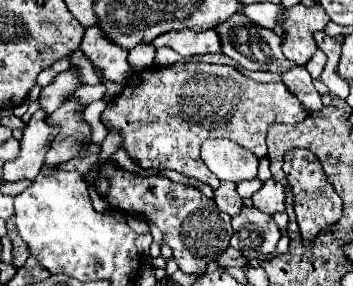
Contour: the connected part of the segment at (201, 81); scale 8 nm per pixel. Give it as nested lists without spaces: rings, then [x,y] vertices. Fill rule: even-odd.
[[[175,62],[171,66],[149,66],[141,72],[133,72],[127,80],[123,92],[107,106],[101,114],[103,124],[111,130],[113,126],[123,132],[123,148],[129,152],[135,164],[147,170],[175,170],[187,178],[209,184],[213,190],[219,186],[219,178],[213,178],[213,172],[201,160],[201,144],[205,140],[227,138],[243,148],[249,148],[257,158],[267,156],[267,128],[277,122],[295,124],[307,118],[303,104],[287,90],[283,82],[277,84],[259,84],[243,76],[237,68],[221,64],[203,64],[203,62]]]

